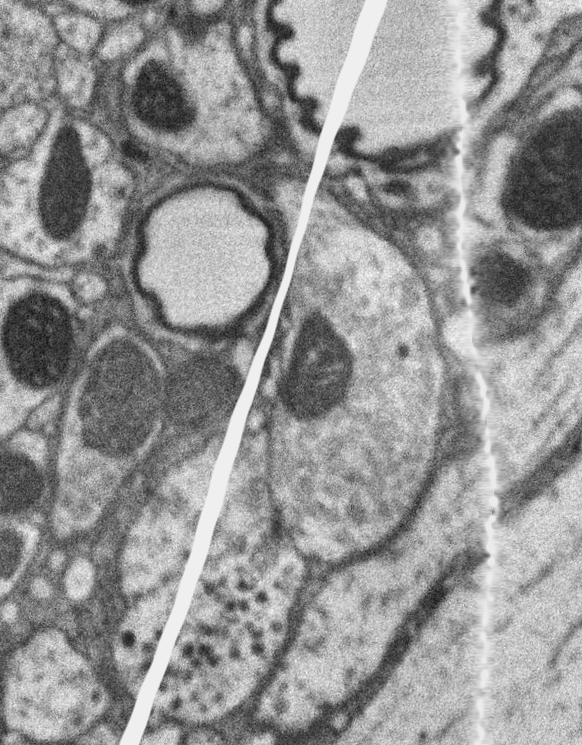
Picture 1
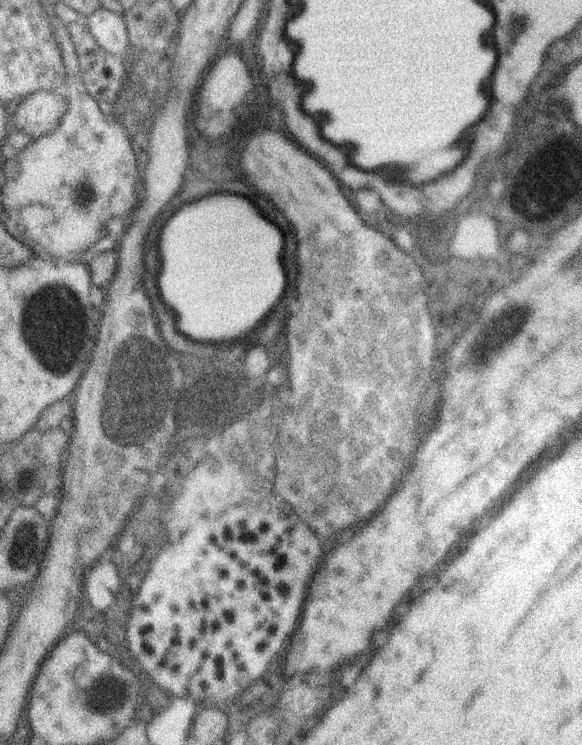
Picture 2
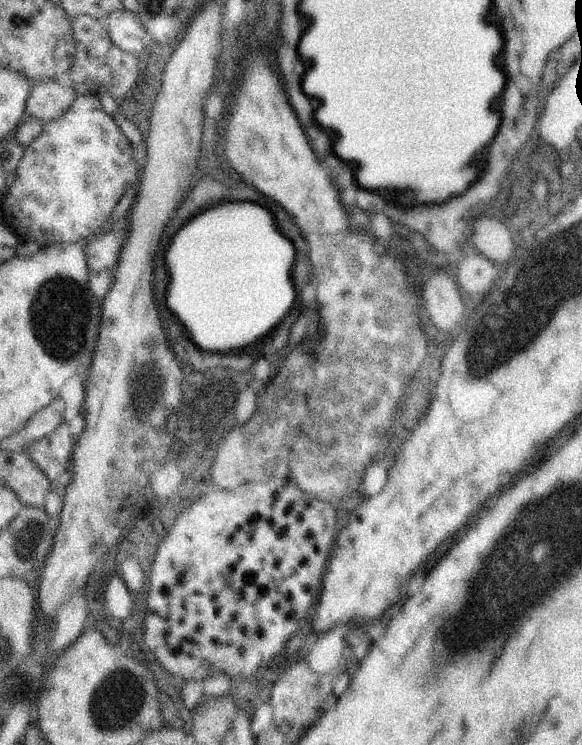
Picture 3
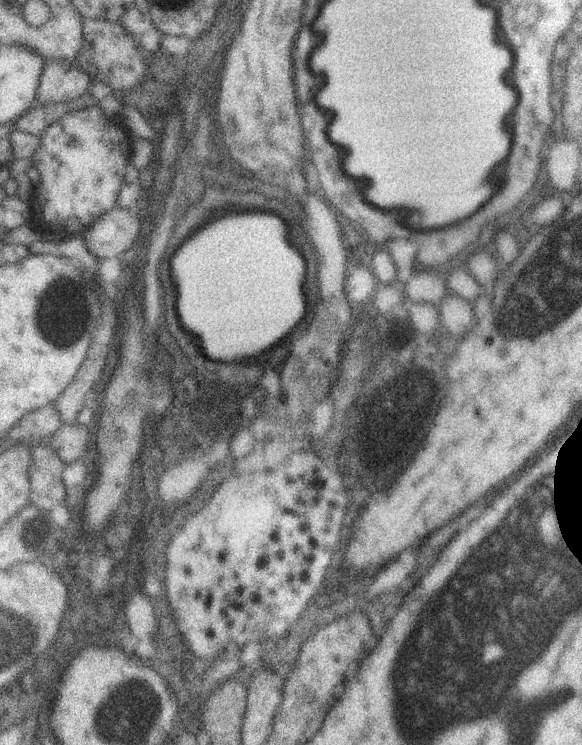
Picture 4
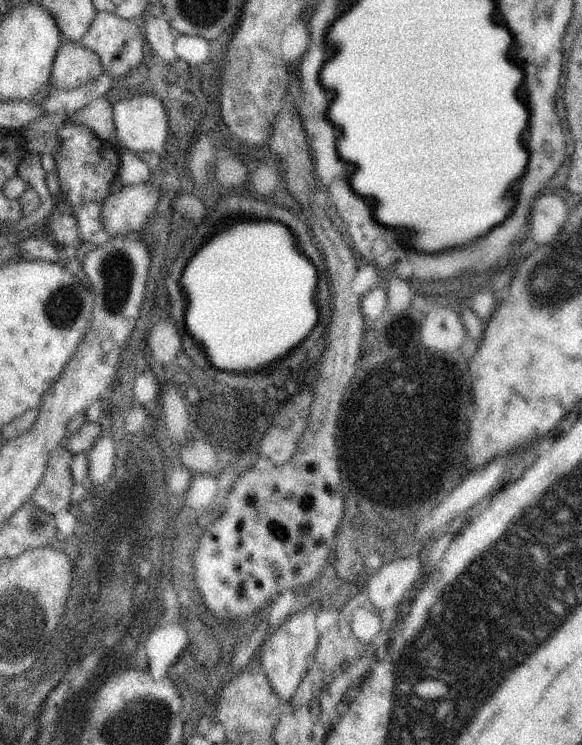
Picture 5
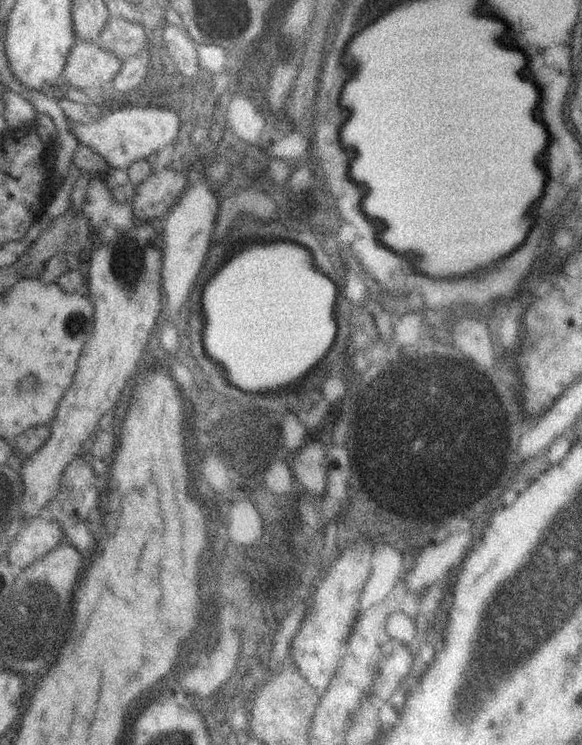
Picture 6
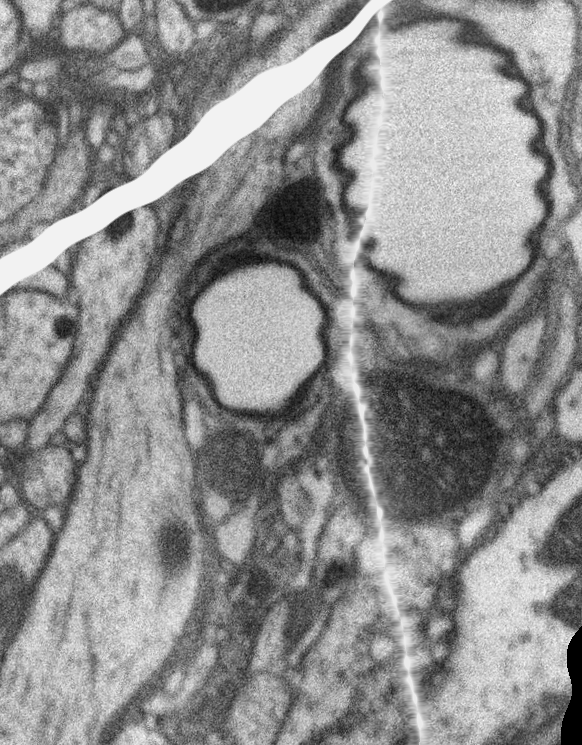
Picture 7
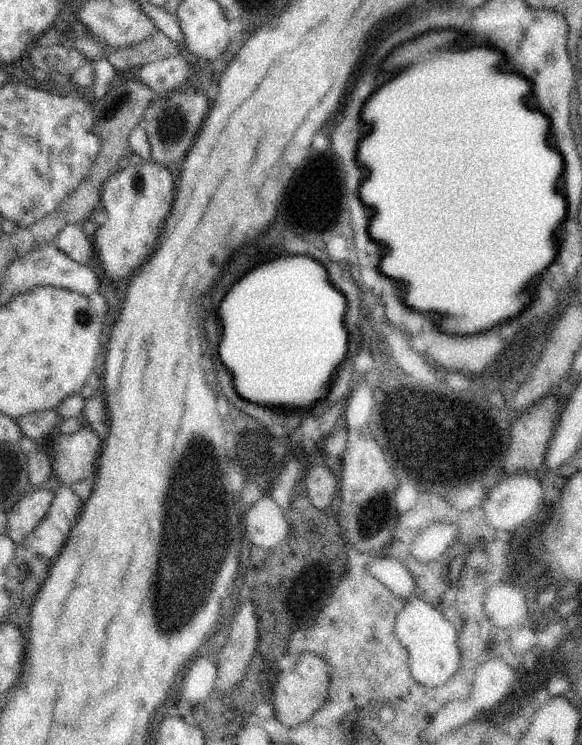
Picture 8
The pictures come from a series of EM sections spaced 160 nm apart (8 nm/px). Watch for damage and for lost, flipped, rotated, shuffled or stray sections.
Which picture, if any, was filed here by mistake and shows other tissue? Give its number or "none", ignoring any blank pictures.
none

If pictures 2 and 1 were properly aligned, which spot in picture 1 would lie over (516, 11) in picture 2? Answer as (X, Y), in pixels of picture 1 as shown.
(529, 11)

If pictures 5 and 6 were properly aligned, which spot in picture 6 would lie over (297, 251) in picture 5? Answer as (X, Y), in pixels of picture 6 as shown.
(305, 260)

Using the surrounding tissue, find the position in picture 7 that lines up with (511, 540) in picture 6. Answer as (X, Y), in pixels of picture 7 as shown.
(477, 552)

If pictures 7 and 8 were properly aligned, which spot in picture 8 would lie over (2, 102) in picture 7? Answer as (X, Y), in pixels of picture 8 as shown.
(17, 110)

